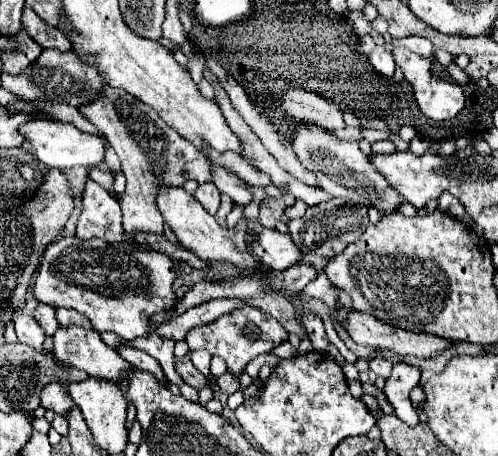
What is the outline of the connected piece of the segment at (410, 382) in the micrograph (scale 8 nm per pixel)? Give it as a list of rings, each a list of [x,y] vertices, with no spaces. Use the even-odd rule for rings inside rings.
[[[396,363],[392,375],[386,381],[384,393],[396,411],[396,417],[408,425],[418,423],[418,409],[410,401],[410,391],[420,383],[420,369],[406,363]]]

